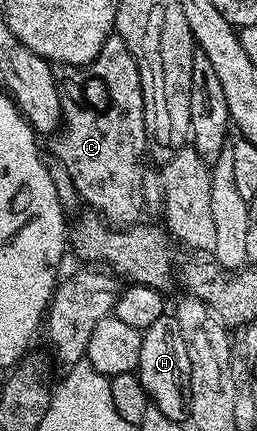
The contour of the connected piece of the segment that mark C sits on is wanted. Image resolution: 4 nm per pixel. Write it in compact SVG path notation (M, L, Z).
M109 35L103 42L101 53L88 67L65 66L60 69L57 89L61 92L63 131L52 137L52 155L67 168L78 197L86 200L105 224L122 230L132 227L142 219L141 212L146 211L145 195L141 189L141 159L147 149L147 137L141 79L131 50L127 50L121 36Z

